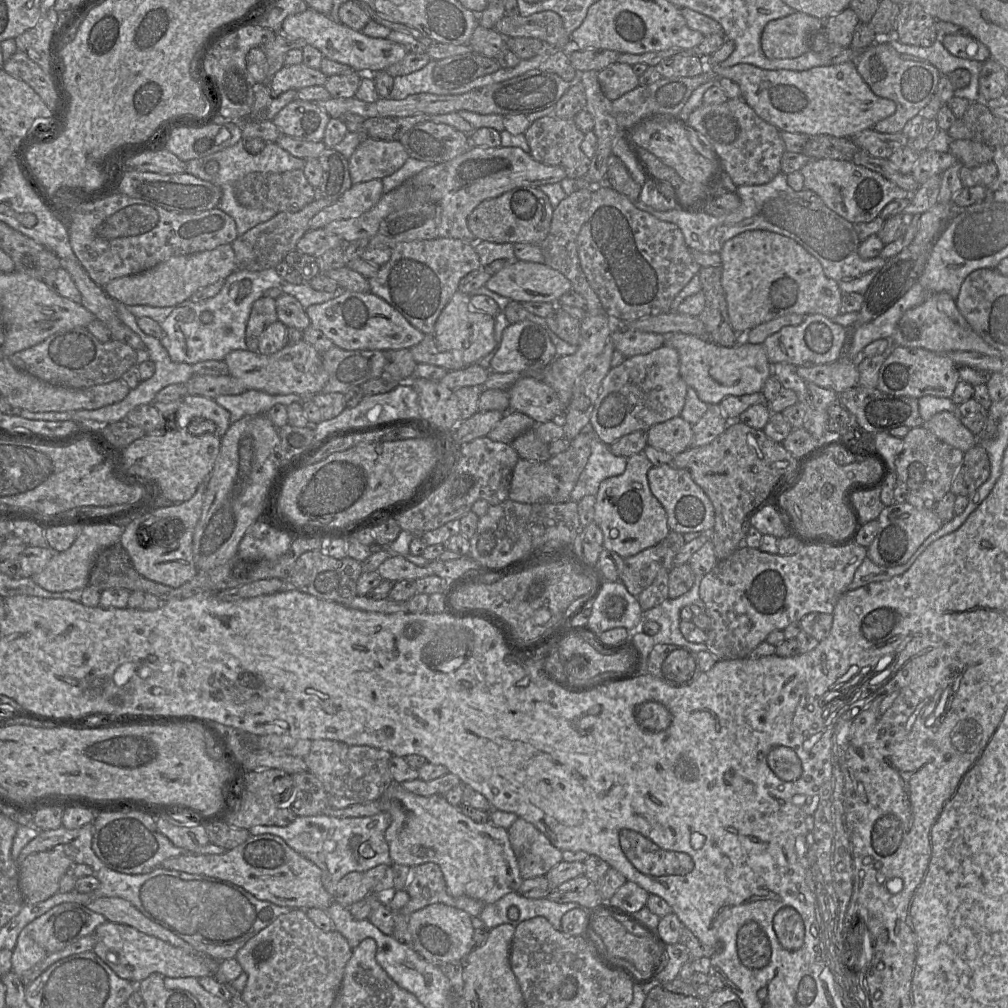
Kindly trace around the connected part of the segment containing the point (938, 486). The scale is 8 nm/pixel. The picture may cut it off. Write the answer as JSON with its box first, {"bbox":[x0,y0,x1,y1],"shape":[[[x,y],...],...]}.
{"bbox":[894,427,964,502],"shape":[[[915,427],[910,429],[903,438],[903,450],[895,459],[894,472],[897,479],[907,485],[908,490],[923,493],[923,496],[927,499],[938,502],[950,491],[953,478],[963,460],[963,456],[964,452],[941,441],[926,428]]]}

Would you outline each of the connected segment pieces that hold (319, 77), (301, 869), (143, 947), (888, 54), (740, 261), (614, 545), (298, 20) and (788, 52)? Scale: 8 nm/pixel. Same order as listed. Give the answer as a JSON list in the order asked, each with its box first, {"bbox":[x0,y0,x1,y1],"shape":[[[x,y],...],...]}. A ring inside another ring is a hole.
[{"bbox":[269,63,327,94],"shape":[[[304,63],[283,66],[269,81],[276,94],[289,89],[299,90],[310,86],[324,86],[327,76],[320,69],[310,68]]]},{"bbox":[160,834,334,910],"shape":[[[272,834],[250,835],[246,841],[231,850],[225,851],[223,854],[186,853],[172,857],[164,860],[160,868],[226,880],[244,888],[261,901],[269,901],[283,907],[302,910],[309,908],[326,910],[334,901],[334,896],[328,893],[322,884],[321,869],[315,863],[289,847],[282,838]]]},{"bbox":[93,921,212,984],"shape":[[[106,921],[99,925],[94,932],[97,942],[93,951],[121,978],[138,984],[152,973],[160,973],[165,977],[204,977],[212,975],[210,968],[196,956],[185,952],[159,938],[145,934],[136,928]]]},{"bbox":[856,40,941,133],"shape":[[[877,40],[871,46],[858,53],[856,68],[871,91],[882,98],[891,99],[896,110],[891,116],[877,122],[873,130],[879,133],[901,132],[905,124],[933,98],[941,73],[929,62],[903,60],[888,42]]]},{"bbox":[719,230,842,337],"shape":[[[767,230],[746,231],[726,241],[719,253],[729,322],[741,337],[757,325],[787,314],[821,314],[830,320],[839,314],[842,292],[838,283],[827,277],[820,262],[792,238]]]},{"bbox":[594,453,670,558],"shape":[[[643,453],[628,457],[625,471],[621,475],[603,480],[595,496],[594,522],[603,533],[603,548],[622,558],[634,556],[655,546],[670,532],[665,509],[649,488],[647,473],[652,466]],[[613,528],[618,530],[615,539],[609,535]]]},{"bbox":[281,8,408,73],"shape":[[[308,8],[302,13],[285,18],[281,33],[287,37],[302,38],[308,45],[318,49],[322,55],[332,61],[350,66],[358,73],[378,73],[402,60],[408,53],[401,44],[387,38],[371,38],[361,31],[355,31],[342,23],[335,23],[328,16]]]},{"bbox":[761,11,824,59],"shape":[[[795,11],[768,22],[761,34],[761,49],[769,59],[797,58],[809,51],[809,37],[824,29],[824,21]]]}]

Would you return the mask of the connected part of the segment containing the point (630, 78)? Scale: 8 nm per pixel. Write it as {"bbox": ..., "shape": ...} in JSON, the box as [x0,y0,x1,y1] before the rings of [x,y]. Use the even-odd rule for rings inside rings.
{"bbox":[597,63,639,101],"shape":[[[613,63],[597,72],[598,82],[604,95],[614,101],[639,86],[639,76],[632,66],[625,63]]]}

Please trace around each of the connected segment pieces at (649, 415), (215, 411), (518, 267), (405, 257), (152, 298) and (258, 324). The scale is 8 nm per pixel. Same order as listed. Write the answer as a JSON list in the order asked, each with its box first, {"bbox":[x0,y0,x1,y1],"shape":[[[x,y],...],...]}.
[{"bbox":[589,345,687,445],"shape":[[[663,345],[648,354],[625,358],[603,379],[589,424],[600,441],[611,445],[634,431],[680,416],[687,388],[680,375],[679,355],[672,347]]]},{"bbox":[175,395,230,438],"shape":[[[187,395],[175,413],[180,429],[188,430],[190,424],[203,424],[204,429],[200,426],[195,429],[222,438],[230,427],[230,413],[211,398]]]},{"bbox":[484,260,572,303],"shape":[[[513,260],[493,274],[484,285],[486,288],[516,302],[557,303],[559,298],[572,289],[571,282],[559,271],[544,263]]]},{"bbox":[368,237,481,335],"shape":[[[437,237],[430,240],[398,243],[391,249],[391,252],[389,261],[380,266],[374,277],[368,279],[370,292],[389,303],[415,328],[424,334],[433,335],[435,323],[452,296],[458,291],[461,279],[481,267],[474,244],[455,238]]]},{"bbox":[103,244,236,307],"shape":[[[224,244],[213,250],[172,256],[151,269],[111,280],[103,286],[103,290],[109,297],[126,306],[169,307],[188,300],[199,289],[220,279],[226,279],[235,270],[236,263],[233,248],[231,244]]]},{"bbox":[245,296,278,352],"shape":[[[263,296],[256,300],[252,305],[246,326],[245,341],[247,350],[258,352],[262,332],[276,321],[278,321],[278,317],[275,299]]]}]

